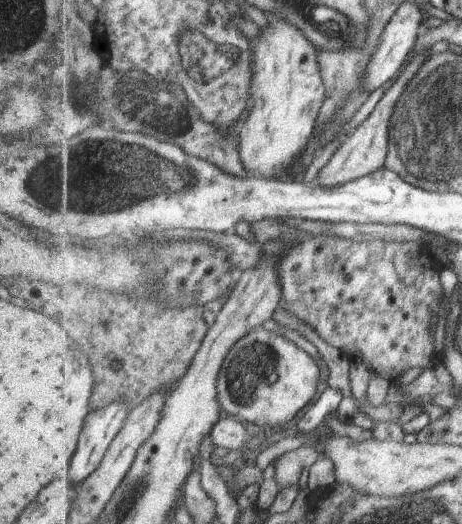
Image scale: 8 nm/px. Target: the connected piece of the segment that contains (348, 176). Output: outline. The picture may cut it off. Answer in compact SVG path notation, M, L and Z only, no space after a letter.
M430 51L418 54L414 60L410 60L408 64L405 64L400 78L384 94L384 98L378 102L378 106L374 108L374 112L366 118L366 122L362 122L360 127L346 138L326 168L320 172L321 186L340 186L340 184L352 183L352 180L369 176L382 169L382 166L386 164L388 148L391 145L388 130L390 130L390 120L392 120L392 114L394 114L394 106L396 106L398 98L402 96L406 85L416 78L416 75L420 72L420 68L424 66L424 62L430 58Z

